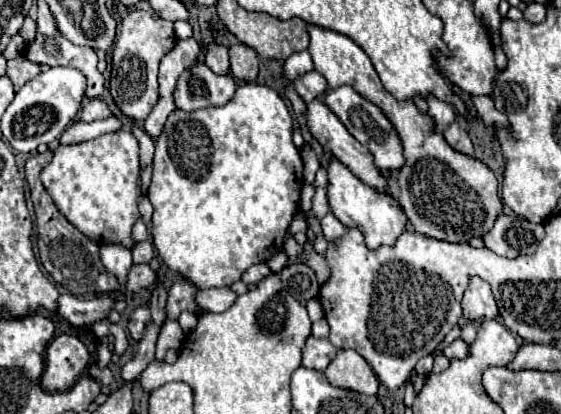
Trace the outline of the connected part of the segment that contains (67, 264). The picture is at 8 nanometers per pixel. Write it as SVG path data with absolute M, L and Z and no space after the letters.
M52 152L36 154L26 160L26 182L30 186L30 200L34 204L36 212L36 226L38 226L38 252L40 252L40 262L46 268L46 272L60 284L64 286L70 294L74 296L90 296L92 292L116 292L120 290L120 282L116 280L114 274L110 274L98 256L98 246L86 238L76 226L72 226L56 208L52 202L50 194L44 190L40 182L40 172L46 168L52 160Z

